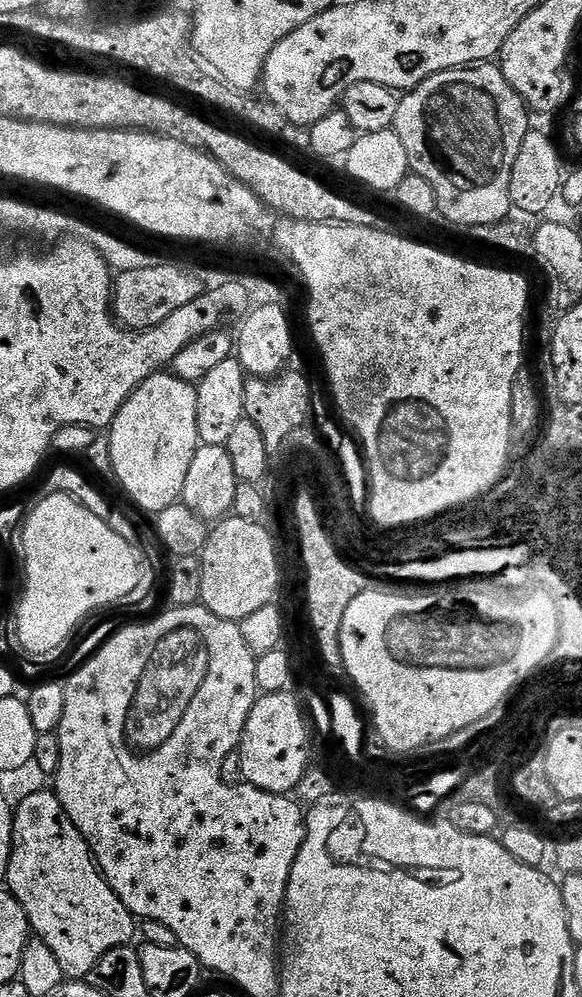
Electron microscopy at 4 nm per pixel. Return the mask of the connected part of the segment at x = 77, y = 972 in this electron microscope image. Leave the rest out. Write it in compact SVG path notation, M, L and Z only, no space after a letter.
M55 791L32 792L15 805L6 883L7 891L24 908L35 939L50 946L69 981L83 981L110 950L131 945L132 935L137 935L137 917L104 879Z

